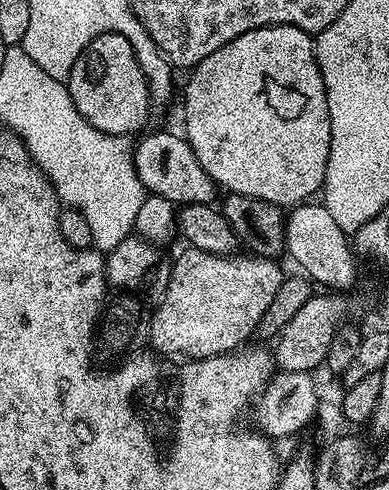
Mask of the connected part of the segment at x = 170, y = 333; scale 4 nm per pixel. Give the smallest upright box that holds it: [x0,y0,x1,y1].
[148,247,283,360]

